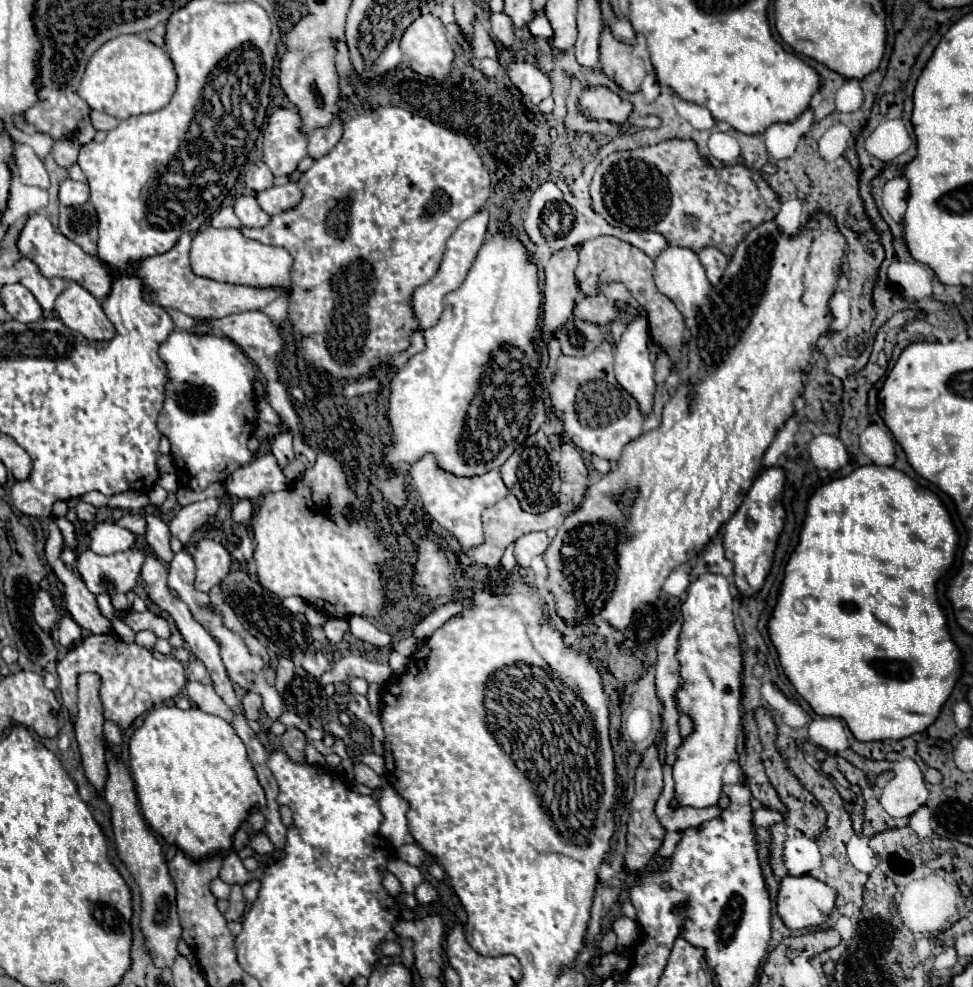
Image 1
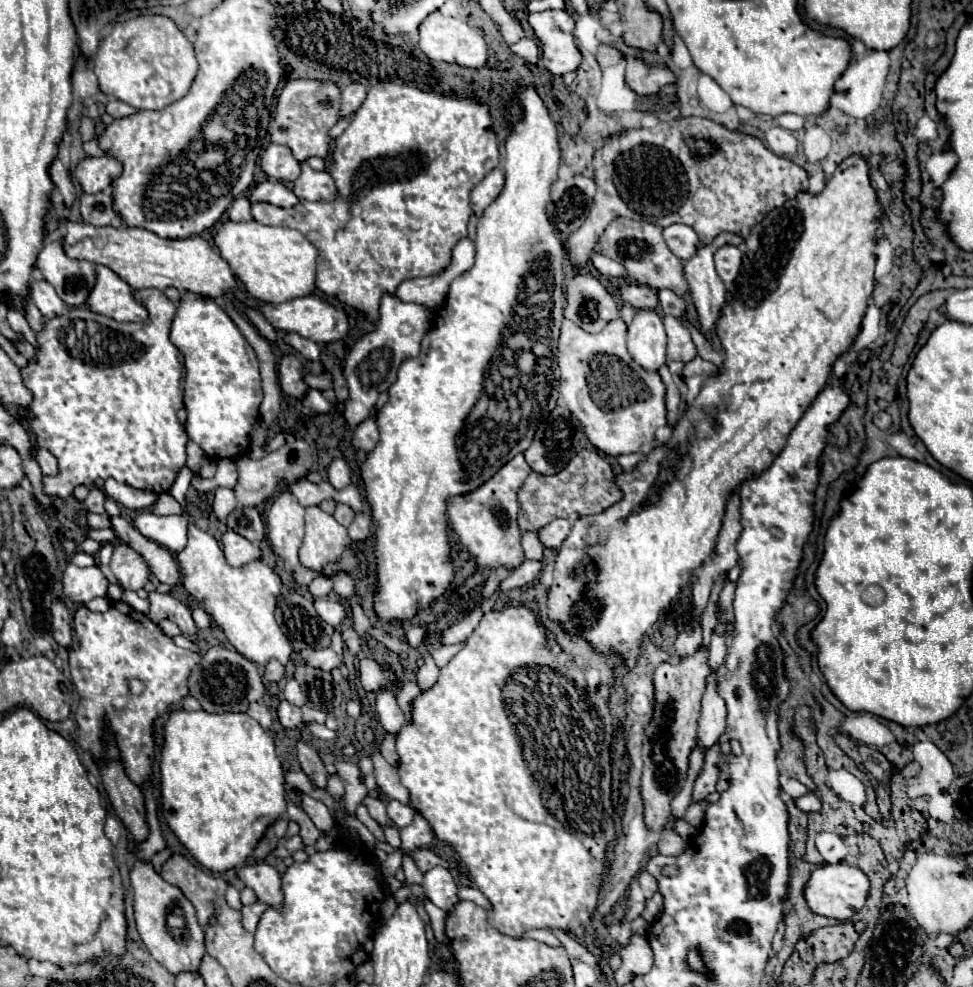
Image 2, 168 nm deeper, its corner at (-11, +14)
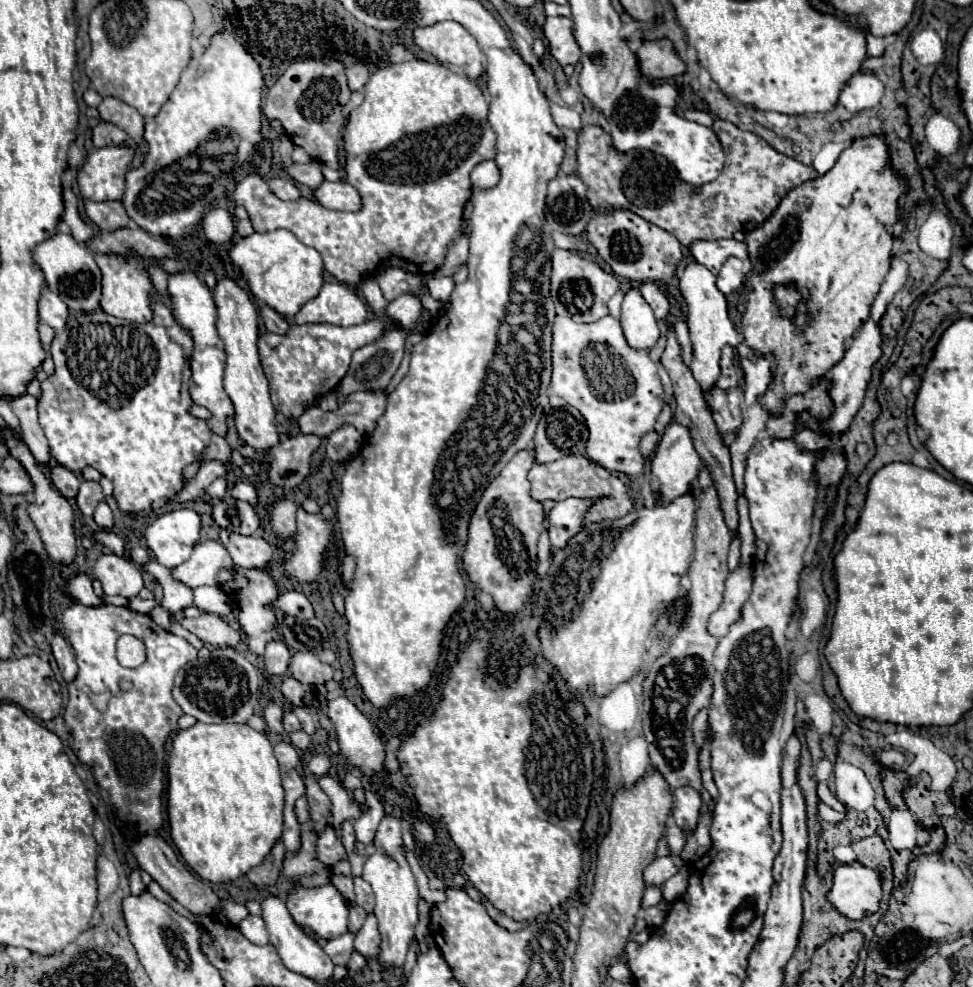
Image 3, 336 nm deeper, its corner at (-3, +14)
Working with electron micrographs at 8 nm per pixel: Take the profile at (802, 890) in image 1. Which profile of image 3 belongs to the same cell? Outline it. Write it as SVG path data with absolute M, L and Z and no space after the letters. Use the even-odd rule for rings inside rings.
M860 862L844 864L834 874L828 900L848 918L862 920L880 908L882 878L876 870Z

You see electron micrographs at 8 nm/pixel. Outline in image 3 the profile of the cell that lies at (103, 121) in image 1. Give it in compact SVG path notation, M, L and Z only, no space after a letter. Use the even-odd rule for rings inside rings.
M104 98L102 104L98 106L98 112L100 112L100 118L104 122L110 122L110 124L116 124L120 126L140 148L140 156L136 156L134 160L134 166L142 166L146 154L148 154L148 146L144 142L144 118L138 114L136 108L128 106L126 102L118 100L118 98Z

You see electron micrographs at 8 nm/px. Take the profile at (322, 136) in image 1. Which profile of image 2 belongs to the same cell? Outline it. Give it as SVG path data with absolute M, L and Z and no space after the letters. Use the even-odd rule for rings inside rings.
M350 84L342 90L342 104L340 104L340 120L354 116L356 110L362 106L362 100L366 98L366 88L362 84Z

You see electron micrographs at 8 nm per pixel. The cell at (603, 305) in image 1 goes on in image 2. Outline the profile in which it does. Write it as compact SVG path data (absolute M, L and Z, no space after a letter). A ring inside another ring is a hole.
M622 284L618 288L618 296L628 302L634 308L656 308L658 298L656 298L656 290L642 286L642 284Z

